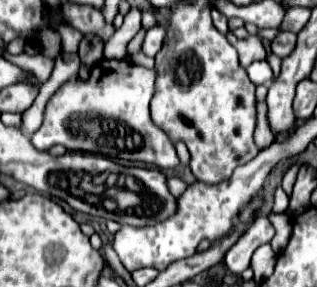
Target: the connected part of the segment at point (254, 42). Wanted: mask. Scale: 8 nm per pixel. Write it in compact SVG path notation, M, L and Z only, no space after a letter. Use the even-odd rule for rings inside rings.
M228 32L226 38L232 42L232 46L236 46L238 54L240 54L240 66L242 68L246 68L248 64L252 64L254 60L266 58L266 50L264 50L264 46L262 46L262 42L260 42L258 36L248 36L246 40L240 40L232 32Z

